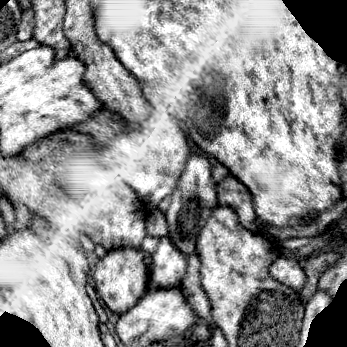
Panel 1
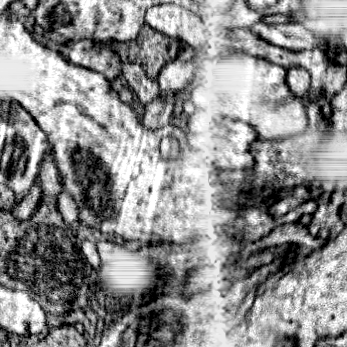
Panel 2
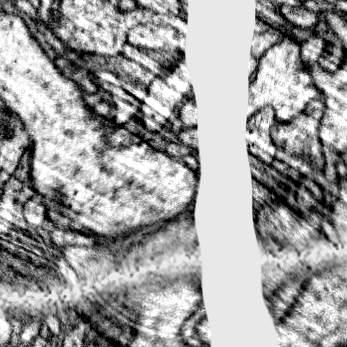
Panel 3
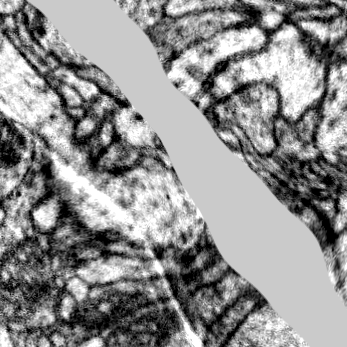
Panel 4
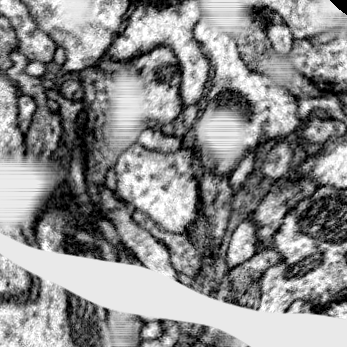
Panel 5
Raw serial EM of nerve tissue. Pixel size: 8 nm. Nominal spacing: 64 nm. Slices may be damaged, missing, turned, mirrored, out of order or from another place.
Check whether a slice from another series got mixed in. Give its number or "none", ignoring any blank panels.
1

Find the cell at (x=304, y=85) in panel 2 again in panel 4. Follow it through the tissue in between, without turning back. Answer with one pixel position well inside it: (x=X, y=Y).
(x=331, y=33)

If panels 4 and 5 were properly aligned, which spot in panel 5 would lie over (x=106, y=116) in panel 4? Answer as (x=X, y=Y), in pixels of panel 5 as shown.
(x=266, y=121)

